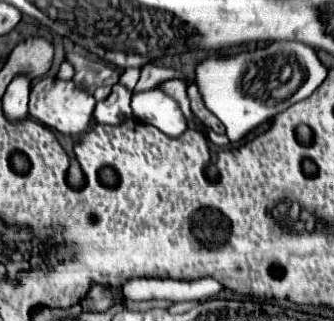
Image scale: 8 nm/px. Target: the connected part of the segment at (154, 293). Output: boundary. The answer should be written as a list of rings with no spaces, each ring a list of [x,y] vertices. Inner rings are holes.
[[[203,277],[195,281],[177,281],[177,279],[131,279],[123,285],[123,297],[131,301],[151,301],[167,299],[179,301],[205,301],[216,298],[223,285],[213,277]]]

